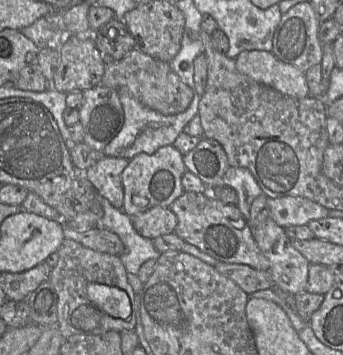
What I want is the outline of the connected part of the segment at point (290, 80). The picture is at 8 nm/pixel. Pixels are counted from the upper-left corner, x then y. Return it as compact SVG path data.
M243 51L235 58L237 70L247 77L295 98L309 96L305 73L279 60L272 52Z

